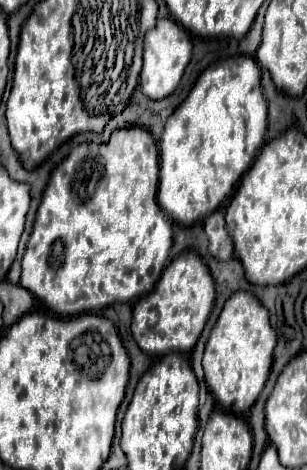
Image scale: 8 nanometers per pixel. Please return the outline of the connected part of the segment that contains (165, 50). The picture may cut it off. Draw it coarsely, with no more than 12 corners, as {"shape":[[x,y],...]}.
{"shape":[[158,19],[144,41],[140,87],[162,99],[178,87],[190,57],[188,31]]}

